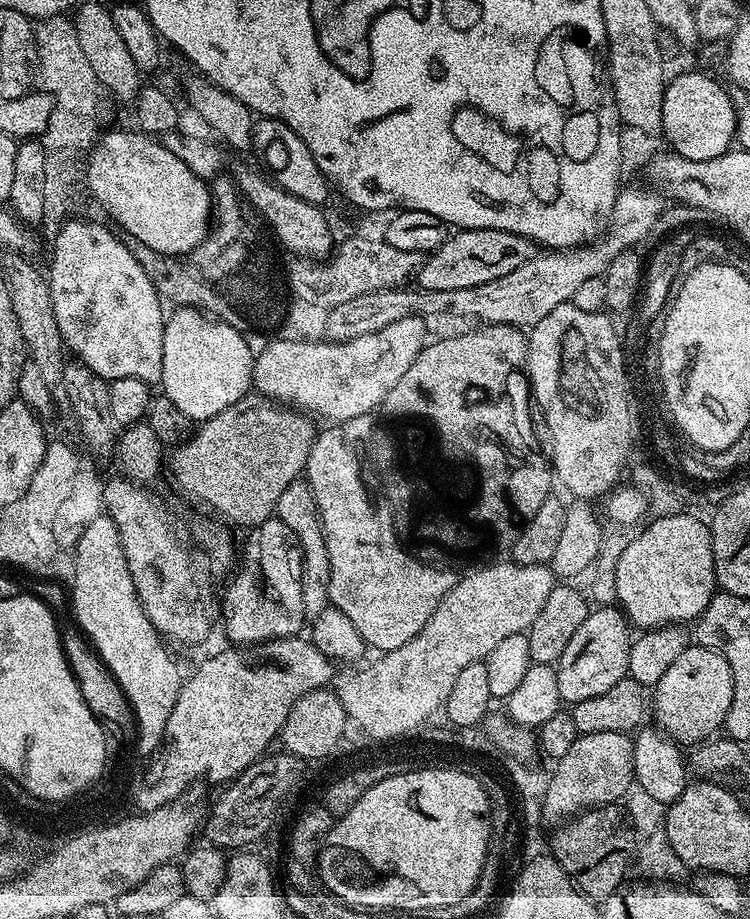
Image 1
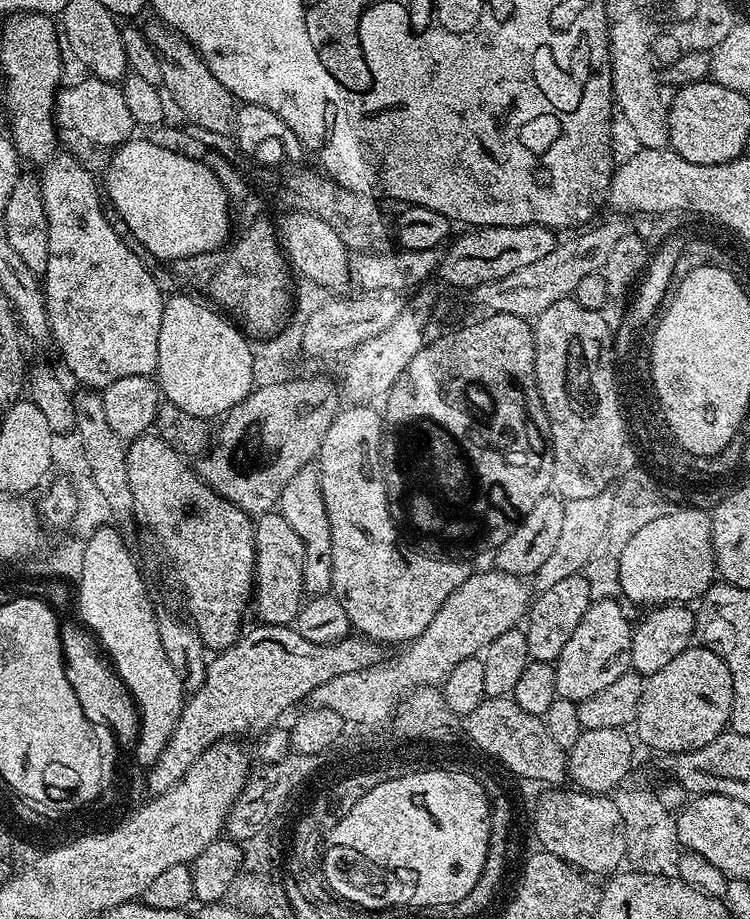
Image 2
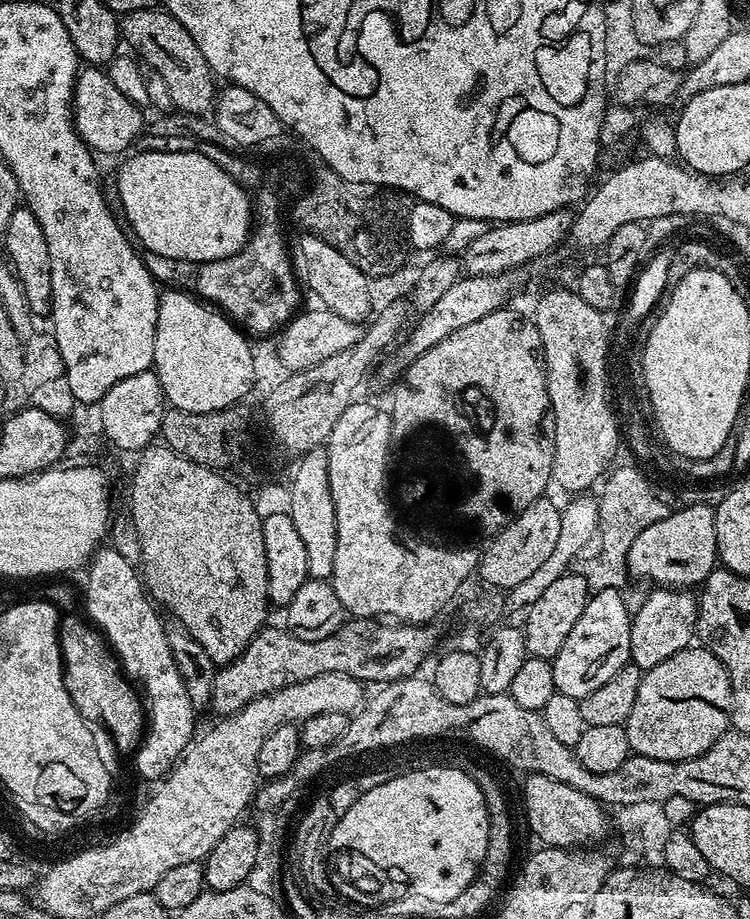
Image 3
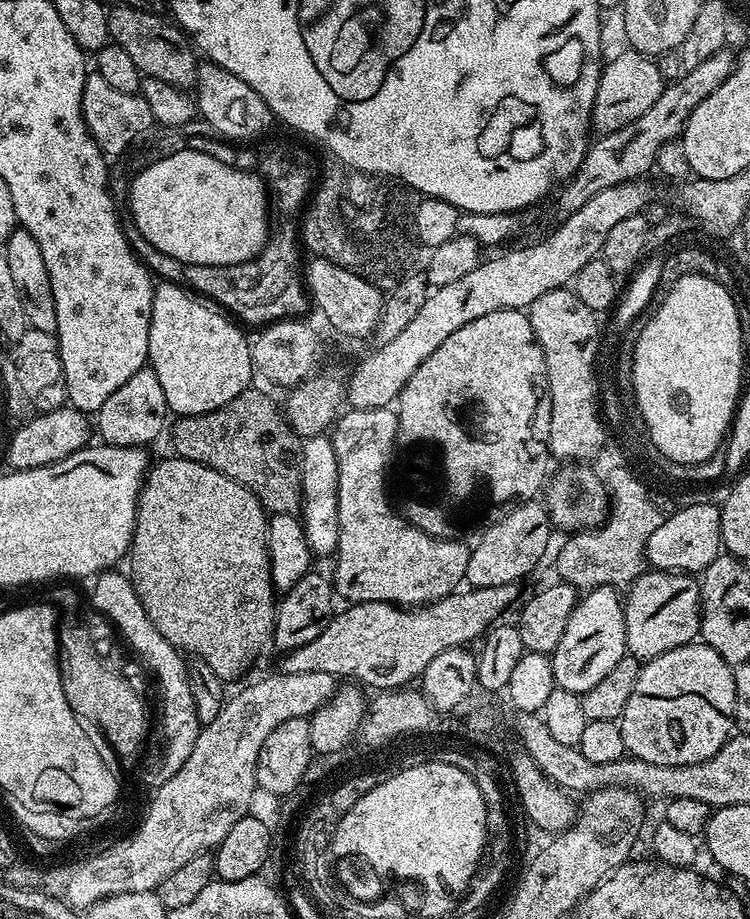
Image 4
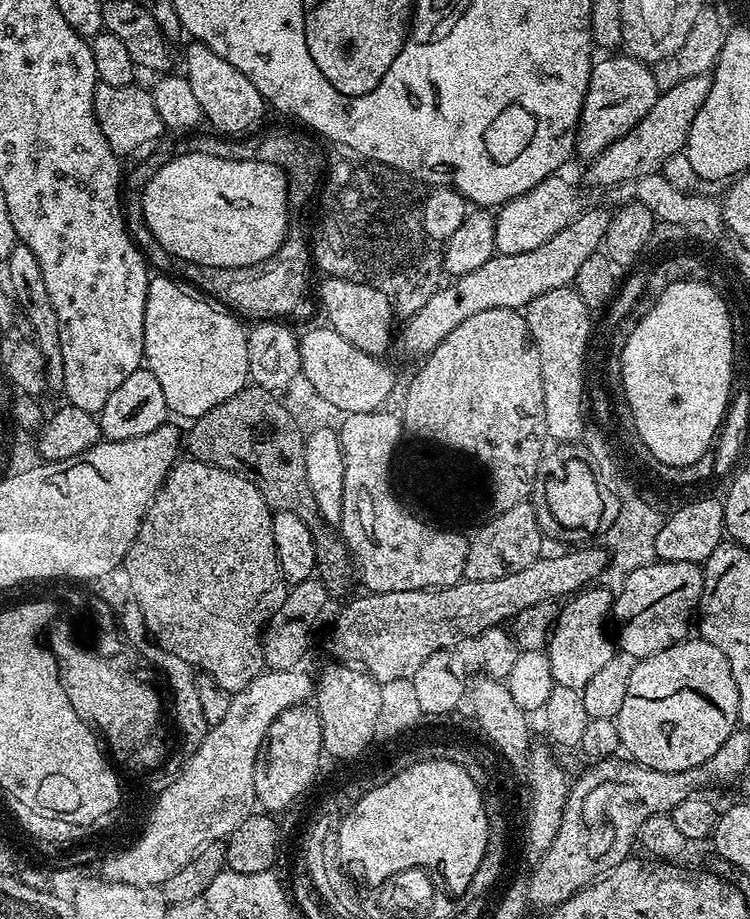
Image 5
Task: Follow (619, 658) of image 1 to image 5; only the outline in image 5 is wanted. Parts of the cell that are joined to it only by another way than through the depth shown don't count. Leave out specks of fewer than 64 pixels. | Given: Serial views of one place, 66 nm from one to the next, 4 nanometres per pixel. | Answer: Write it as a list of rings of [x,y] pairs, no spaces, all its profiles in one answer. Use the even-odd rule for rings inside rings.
[[[589,586],[573,595],[565,608],[559,609],[552,637],[548,639],[546,649],[550,658],[550,670],[558,684],[571,688],[584,688],[606,662],[610,662],[614,651],[614,640],[608,637],[608,628],[604,623],[610,620],[614,608],[614,596],[600,586]]]

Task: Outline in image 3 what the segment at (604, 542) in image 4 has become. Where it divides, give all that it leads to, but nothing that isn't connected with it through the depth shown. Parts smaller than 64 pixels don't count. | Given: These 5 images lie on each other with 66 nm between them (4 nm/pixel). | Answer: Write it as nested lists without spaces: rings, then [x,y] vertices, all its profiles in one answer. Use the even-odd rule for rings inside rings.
[[[615,468],[607,473],[603,481],[604,489],[598,493],[600,522],[596,528],[596,535],[588,544],[578,564],[578,574],[586,578],[592,592],[625,587],[624,583],[630,580],[628,555],[630,546],[634,546],[634,538],[638,538],[638,534],[642,534],[646,526],[662,522],[662,518],[666,518],[670,511],[667,503],[653,499],[657,489],[648,485],[647,478],[638,469]]]

